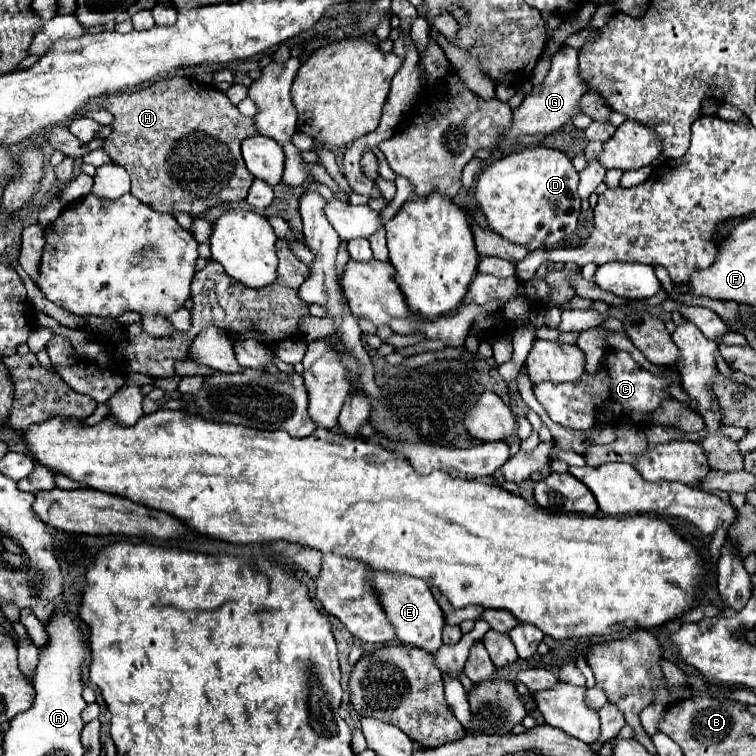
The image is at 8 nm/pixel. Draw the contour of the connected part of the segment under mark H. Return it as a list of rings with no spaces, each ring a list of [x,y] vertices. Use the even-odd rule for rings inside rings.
[[[173,76],[133,92],[113,94],[103,102],[103,108],[113,114],[111,134],[103,142],[103,150],[109,154],[111,162],[129,172],[131,194],[143,204],[163,214],[185,212],[191,218],[201,218],[213,206],[245,200],[255,178],[243,164],[241,140],[255,136],[257,130],[253,120],[243,116],[213,84],[187,76]]]

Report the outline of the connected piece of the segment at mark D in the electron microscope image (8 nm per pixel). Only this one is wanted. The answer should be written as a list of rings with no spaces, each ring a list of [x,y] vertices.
[[[535,146],[511,152],[483,166],[477,178],[475,198],[493,232],[531,252],[537,248],[555,248],[575,230],[581,206],[577,182],[579,174],[563,152]]]

